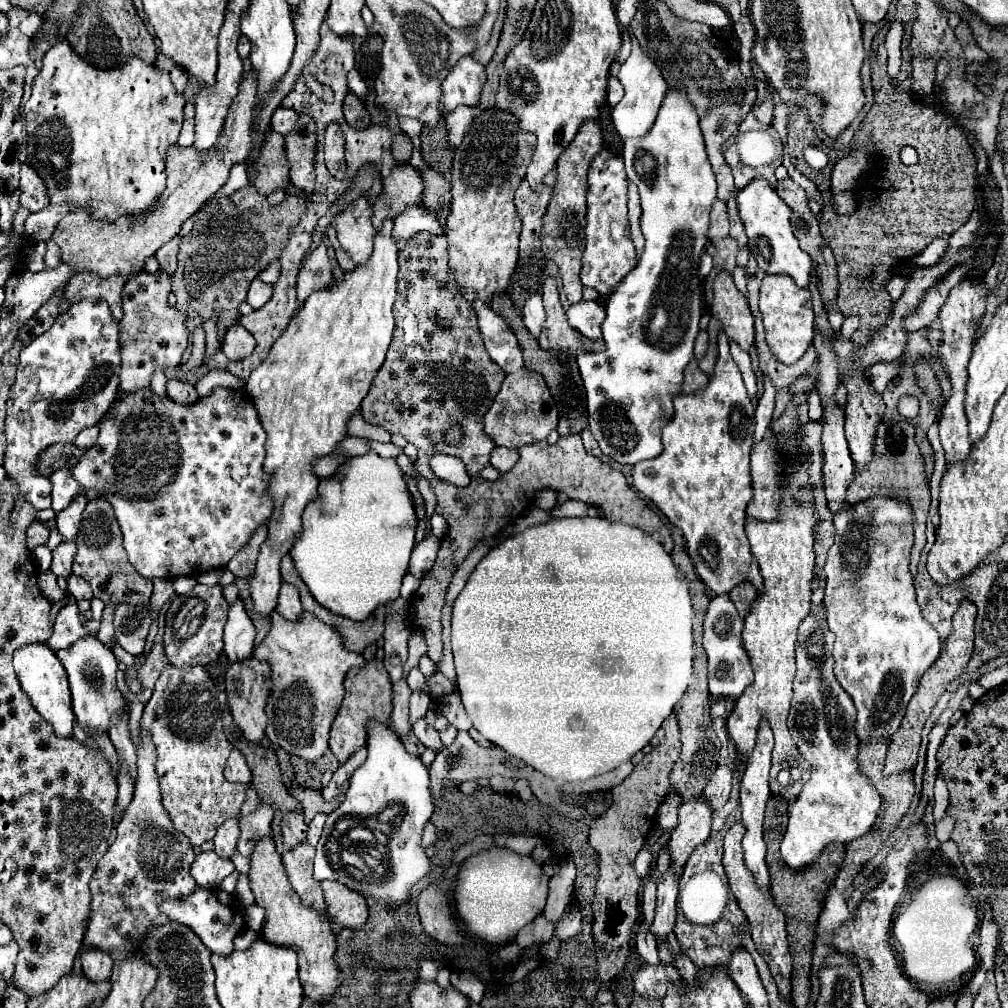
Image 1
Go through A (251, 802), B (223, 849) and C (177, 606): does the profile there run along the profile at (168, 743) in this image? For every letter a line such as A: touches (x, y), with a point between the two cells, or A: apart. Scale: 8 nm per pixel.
A: touches (244, 800)
B: touches (220, 823)
C: touches (186, 665)

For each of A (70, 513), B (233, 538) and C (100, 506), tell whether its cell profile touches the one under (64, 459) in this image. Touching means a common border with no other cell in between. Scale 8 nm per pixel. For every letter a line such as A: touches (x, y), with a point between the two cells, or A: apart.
A: apart
B: touches (79, 459)
C: apart

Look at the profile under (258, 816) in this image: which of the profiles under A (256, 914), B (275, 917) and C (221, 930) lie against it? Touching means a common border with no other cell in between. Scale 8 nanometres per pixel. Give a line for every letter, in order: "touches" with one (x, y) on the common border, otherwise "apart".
A: apart
B: touches (256, 841)
C: apart

